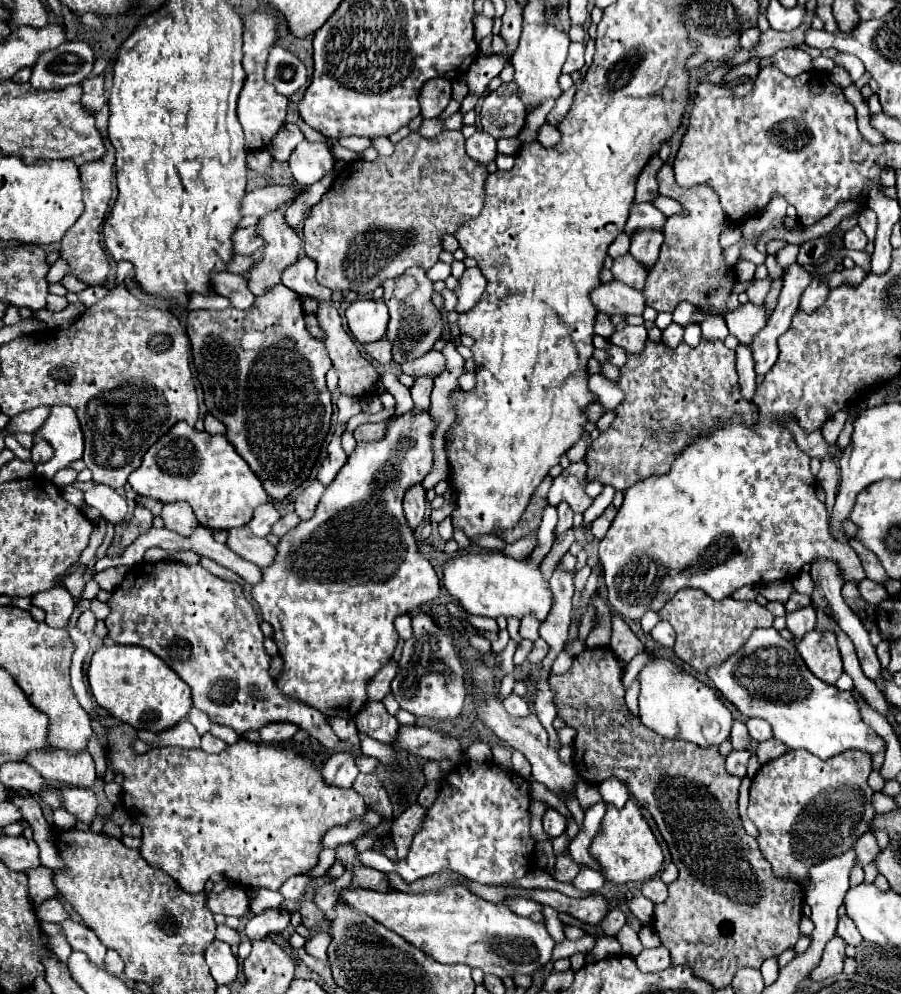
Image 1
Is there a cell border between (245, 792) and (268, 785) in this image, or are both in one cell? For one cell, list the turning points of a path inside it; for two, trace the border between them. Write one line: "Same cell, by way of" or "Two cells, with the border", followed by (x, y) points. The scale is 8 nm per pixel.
Same cell, by way of (252, 789)

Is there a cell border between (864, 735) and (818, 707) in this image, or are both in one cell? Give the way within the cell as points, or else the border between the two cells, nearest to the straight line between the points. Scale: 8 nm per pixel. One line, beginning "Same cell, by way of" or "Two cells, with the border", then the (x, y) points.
Same cell, by way of (818, 712)

